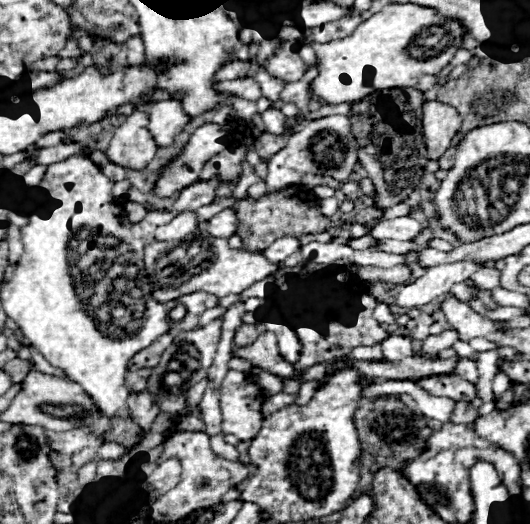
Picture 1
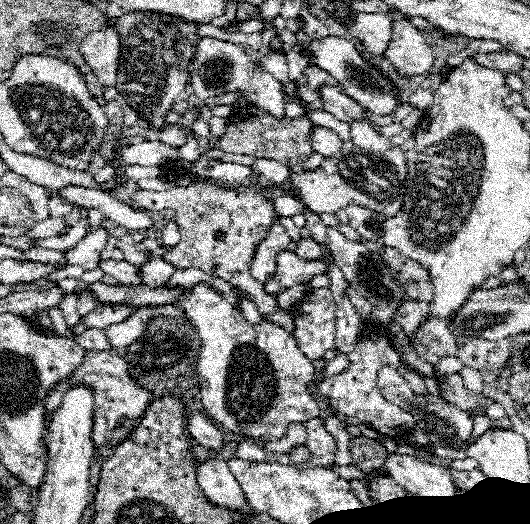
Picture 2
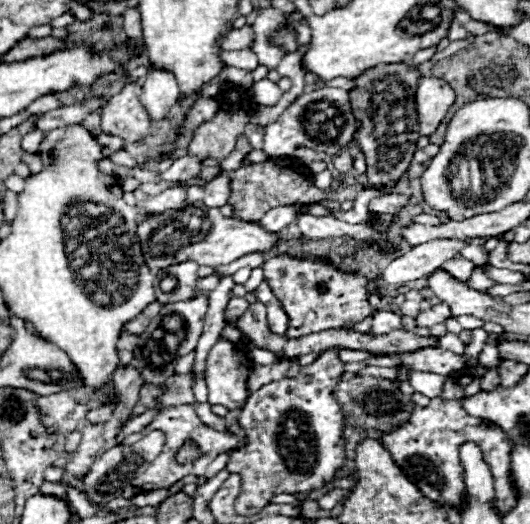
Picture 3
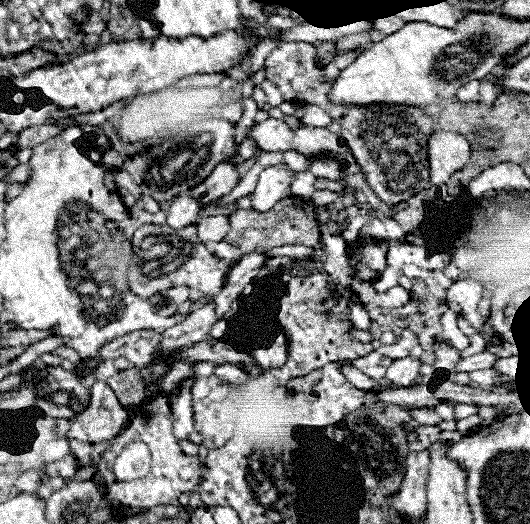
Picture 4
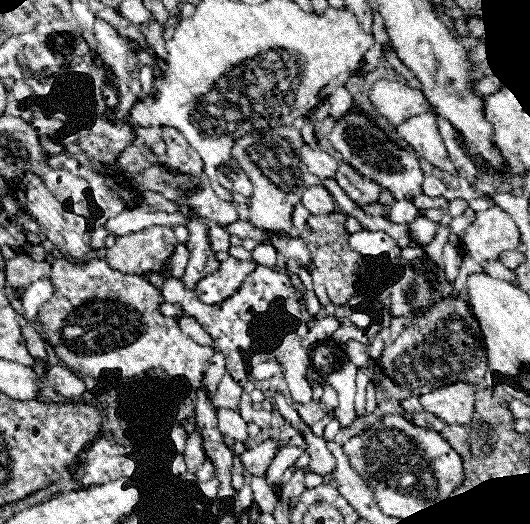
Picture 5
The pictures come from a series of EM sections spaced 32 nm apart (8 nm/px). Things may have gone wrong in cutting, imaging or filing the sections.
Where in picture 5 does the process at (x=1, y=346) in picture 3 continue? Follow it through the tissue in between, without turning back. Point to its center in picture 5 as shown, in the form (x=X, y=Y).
(x=151, y=29)

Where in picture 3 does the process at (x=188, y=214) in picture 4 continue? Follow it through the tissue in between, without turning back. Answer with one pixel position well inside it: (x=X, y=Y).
(x=172, y=197)

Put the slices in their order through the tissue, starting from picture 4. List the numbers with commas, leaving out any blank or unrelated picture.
4, 5, 2, 1, 3

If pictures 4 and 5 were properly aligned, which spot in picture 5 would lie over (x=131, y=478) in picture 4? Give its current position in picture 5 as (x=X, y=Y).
(x=53, y=190)

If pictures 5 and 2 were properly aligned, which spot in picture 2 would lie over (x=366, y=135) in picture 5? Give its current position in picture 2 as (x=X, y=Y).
(x=380, y=82)

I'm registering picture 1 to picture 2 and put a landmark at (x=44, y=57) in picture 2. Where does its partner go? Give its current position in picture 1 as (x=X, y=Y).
(x=498, y=128)

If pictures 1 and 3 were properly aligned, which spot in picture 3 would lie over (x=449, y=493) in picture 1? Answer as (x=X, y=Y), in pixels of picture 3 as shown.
(x=435, y=469)

